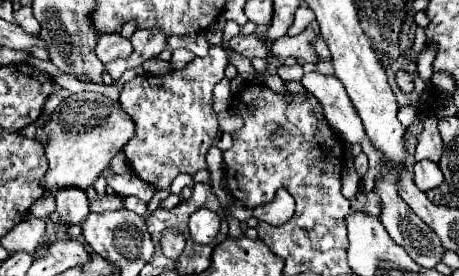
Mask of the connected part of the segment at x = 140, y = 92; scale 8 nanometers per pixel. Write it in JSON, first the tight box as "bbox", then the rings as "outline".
{"bbox":[120,46,228,190],"outline":[[[210,46],[204,58],[192,58],[182,70],[162,76],[138,76],[124,84],[120,104],[136,122],[134,138],[124,146],[132,172],[154,188],[168,190],[178,174],[196,174],[206,168],[206,152],[218,134],[212,110],[212,88],[224,78],[228,58],[222,46]]]}

